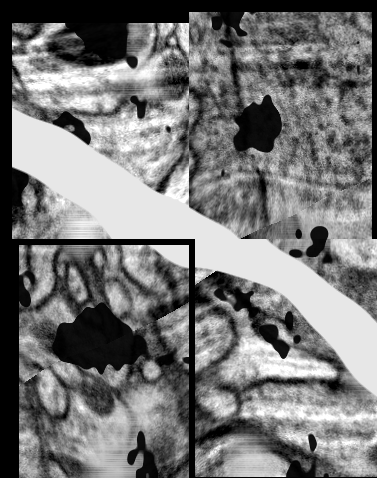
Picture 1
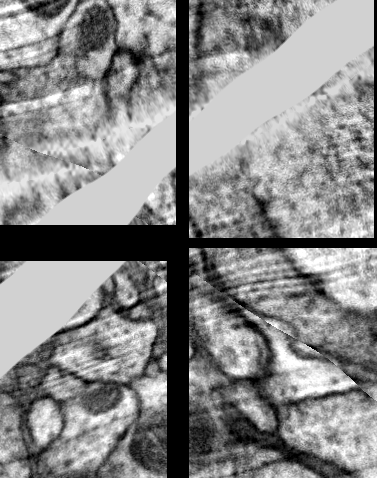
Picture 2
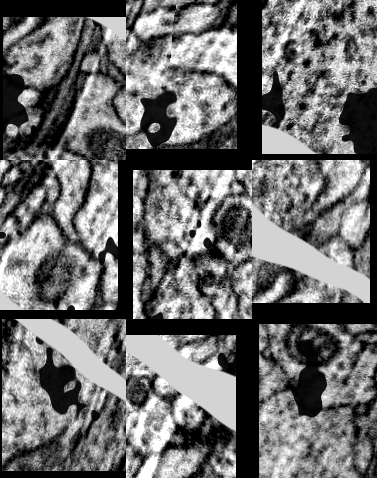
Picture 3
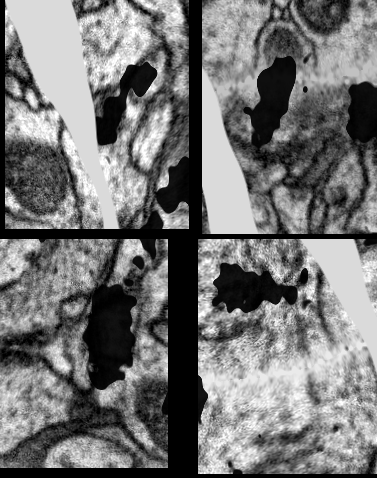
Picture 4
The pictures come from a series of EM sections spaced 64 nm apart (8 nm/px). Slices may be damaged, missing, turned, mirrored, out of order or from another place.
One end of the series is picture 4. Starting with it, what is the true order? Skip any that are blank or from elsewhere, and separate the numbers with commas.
4, 2, 1, 3

